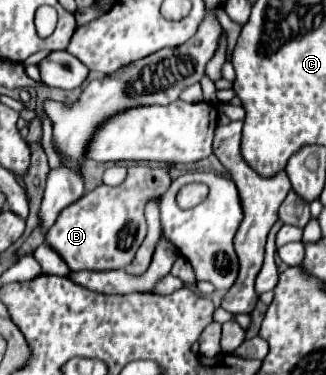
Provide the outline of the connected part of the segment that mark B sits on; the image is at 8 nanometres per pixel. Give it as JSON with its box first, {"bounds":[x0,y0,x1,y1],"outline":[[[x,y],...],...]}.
{"bounds":[47,165,171,271],"outline":[[[133,165],[121,185],[99,185],[73,205],[65,207],[59,213],[59,221],[55,221],[49,229],[47,243],[63,257],[71,271],[123,269],[133,261],[147,235],[147,223],[143,217],[147,201],[163,195],[169,185],[171,177],[167,169]]]}

